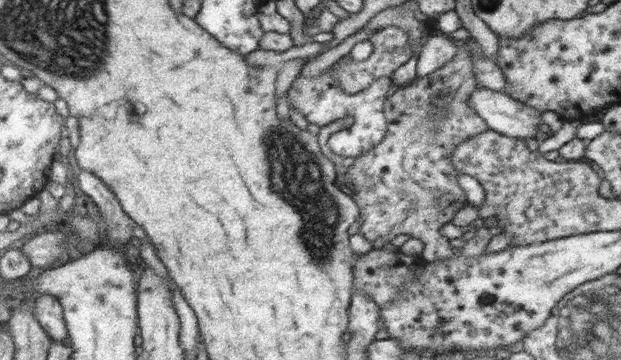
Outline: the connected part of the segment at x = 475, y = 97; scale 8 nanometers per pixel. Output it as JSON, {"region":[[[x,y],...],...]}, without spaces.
{"region":[[[486,87],[472,92],[471,107],[484,117],[489,128],[511,138],[538,138],[546,131],[541,122],[541,111],[524,102]]]}

